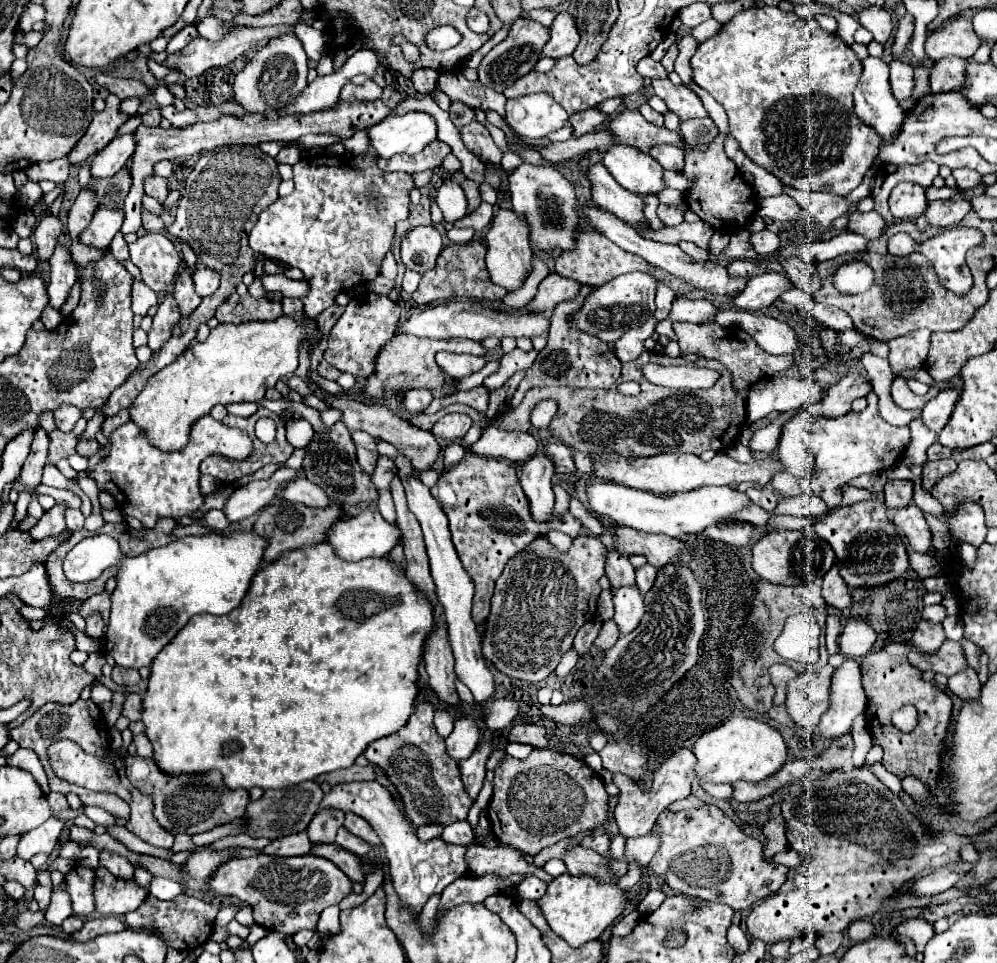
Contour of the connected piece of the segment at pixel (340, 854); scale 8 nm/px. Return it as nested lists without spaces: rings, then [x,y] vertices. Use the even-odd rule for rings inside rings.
[[[315,844],[313,846],[313,850],[311,850],[311,854],[319,854],[319,856],[323,856],[323,858],[327,858],[327,860],[331,860],[337,868],[341,868],[353,882],[359,882],[359,884],[363,884],[365,882],[365,864],[363,864],[363,860],[359,858],[359,856],[355,856],[355,854],[351,854],[351,852],[347,852],[347,850],[343,850],[343,848],[339,848],[337,844]]]

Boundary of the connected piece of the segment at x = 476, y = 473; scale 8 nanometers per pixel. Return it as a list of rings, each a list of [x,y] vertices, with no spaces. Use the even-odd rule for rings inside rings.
[[[467,454],[457,466],[443,472],[437,484],[431,488],[431,494],[443,504],[443,510],[447,512],[449,518],[449,528],[459,560],[463,568],[469,572],[469,576],[473,578],[475,624],[483,624],[485,618],[489,616],[495,580],[501,576],[509,558],[513,558],[529,542],[549,534],[551,530],[559,530],[569,534],[571,538],[577,538],[583,526],[581,520],[575,518],[569,510],[563,514],[553,512],[545,524],[535,522],[529,508],[529,500],[525,492],[521,492],[521,484],[515,470],[507,462],[487,460],[481,456]]]

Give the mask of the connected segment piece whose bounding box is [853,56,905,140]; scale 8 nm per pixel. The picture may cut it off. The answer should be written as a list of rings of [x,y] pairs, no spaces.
[[[867,56],[863,60],[863,74],[853,94],[857,116],[865,124],[873,126],[883,140],[891,140],[891,136],[895,136],[895,130],[899,130],[899,122],[903,122],[905,116],[895,96],[891,96],[887,72],[887,62]]]

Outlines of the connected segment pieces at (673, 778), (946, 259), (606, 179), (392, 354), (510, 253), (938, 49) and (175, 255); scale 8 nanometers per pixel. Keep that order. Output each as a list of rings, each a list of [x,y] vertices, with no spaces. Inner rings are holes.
[[[679,748],[679,750],[671,752],[671,756],[665,760],[665,764],[661,764],[661,768],[655,772],[653,786],[647,790],[647,794],[645,794],[645,790],[635,788],[635,784],[627,776],[615,772],[613,774],[613,784],[617,788],[621,788],[621,796],[619,796],[619,802],[617,802],[615,812],[613,812],[615,820],[619,824],[619,832],[625,838],[647,834],[653,828],[659,812],[663,812],[669,804],[687,798],[689,792],[691,792],[691,782],[695,782],[695,780],[699,782],[699,778],[695,776],[693,766],[695,766],[695,756],[689,748]]]
[[[947,228],[939,236],[919,244],[917,250],[933,264],[947,290],[955,294],[969,290],[969,268],[965,264],[967,228]]]
[[[603,164],[589,166],[587,176],[593,186],[593,200],[599,208],[617,216],[625,224],[649,226],[649,220],[643,214],[643,200],[639,196],[631,196],[631,192],[619,186]]]
[[[399,334],[391,342],[387,342],[383,352],[379,352],[379,360],[375,364],[377,370],[375,376],[367,378],[365,394],[369,398],[389,398],[399,388],[429,388],[429,390],[441,388],[445,384],[445,376],[435,364],[435,354],[441,350],[455,352],[455,354],[475,354],[475,356],[485,356],[487,352],[481,342],[473,342],[473,340],[463,340],[463,338],[433,340],[433,338],[419,338],[411,334]]]
[[[499,210],[485,238],[487,238],[487,270],[491,276],[491,282],[509,292],[521,288],[525,278],[531,272],[531,258],[533,258],[527,222],[521,216],[515,216],[511,210]]]
[[[959,16],[929,34],[925,42],[925,52],[931,60],[939,60],[943,56],[959,56],[967,60],[981,46],[979,40],[981,38],[975,34],[971,20]]]
[[[149,232],[129,244],[131,262],[141,270],[143,282],[157,294],[171,290],[179,270],[179,252],[173,240],[163,232]]]

